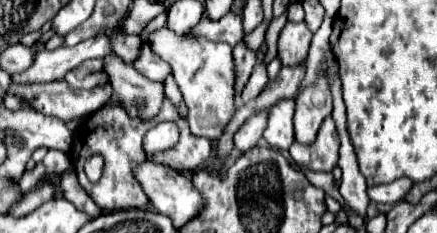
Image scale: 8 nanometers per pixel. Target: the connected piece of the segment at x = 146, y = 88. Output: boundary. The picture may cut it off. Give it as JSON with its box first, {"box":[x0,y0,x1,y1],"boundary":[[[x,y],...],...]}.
{"box":[103,54,163,118],"boundary":[[[107,54],[103,58],[105,72],[109,74],[115,94],[111,100],[121,100],[121,104],[129,110],[129,114],[139,118],[153,118],[163,104],[163,84],[149,82],[143,74],[137,74],[133,66],[121,62],[117,54]]]}

